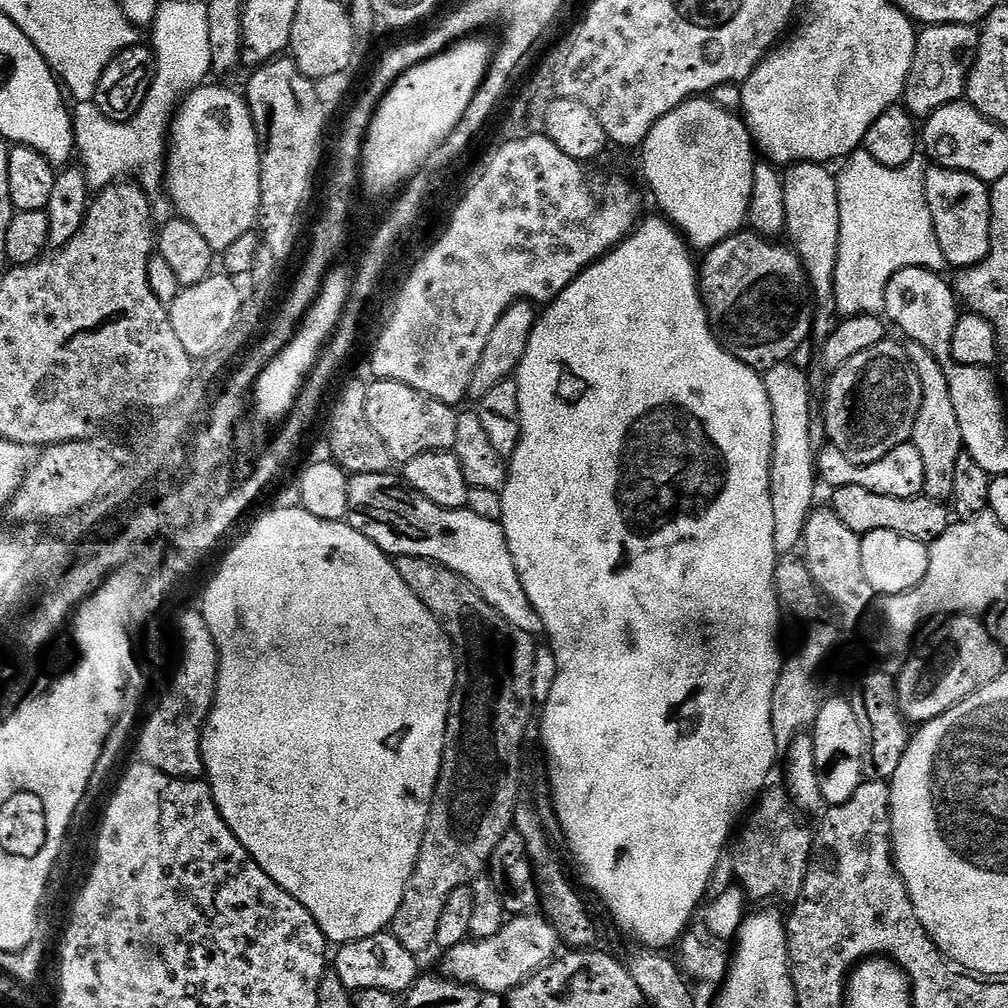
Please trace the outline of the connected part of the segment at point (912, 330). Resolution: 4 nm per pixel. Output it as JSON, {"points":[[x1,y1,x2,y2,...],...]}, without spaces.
{"points":[[903,268,890,278,886,286,884,312,893,325,897,324,908,340,918,342,918,346,926,346,934,358,941,362,952,360,952,339,958,319,958,297,953,285,944,281,945,277,928,268]]}

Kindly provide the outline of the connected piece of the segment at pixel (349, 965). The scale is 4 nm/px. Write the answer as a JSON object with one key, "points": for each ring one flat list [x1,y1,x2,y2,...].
{"points":[[385,930,378,934,370,934,370,938,358,938,349,944,339,945,334,952,334,971,338,974,338,978,342,978,342,986,346,986,351,993,358,990,386,990,404,994,418,979,416,960,418,960,417,953,406,950,406,946,402,946,402,942,398,942,398,938,394,938,391,931]]}

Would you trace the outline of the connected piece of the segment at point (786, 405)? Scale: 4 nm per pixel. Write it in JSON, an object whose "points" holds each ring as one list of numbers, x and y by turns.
{"points":[[795,363,779,364,763,373,764,385,770,398,774,418,774,446,772,447,772,505,774,506,774,542,776,551,788,554,801,547,808,515,814,510,812,499,816,496,818,473,817,457,812,456,812,392,808,389,809,373,797,368]]}

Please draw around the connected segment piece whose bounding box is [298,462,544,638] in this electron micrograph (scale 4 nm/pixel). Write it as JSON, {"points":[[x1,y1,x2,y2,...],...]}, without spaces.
{"points":[[327,463,310,465,298,479,302,492,302,507,310,514,314,514,314,518,343,521,346,517,346,523,351,528,370,538,370,542,374,542,374,546,381,548,390,558,417,556,423,560,433,560,435,564,441,564,442,567,458,573,485,602,494,606,494,610,498,610,502,618,506,618,506,622,510,622,517,632,532,638,544,632,544,623,540,621,534,606,526,598,526,590,518,578,518,570,514,566,514,558,510,554,510,546,506,542,501,521,478,518,478,514,469,512,467,508,434,506,434,502,422,498,422,494,415,492,405,482,403,475,395,471,382,474,358,474,350,479,349,473,345,472,339,464]]}

